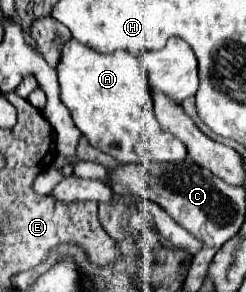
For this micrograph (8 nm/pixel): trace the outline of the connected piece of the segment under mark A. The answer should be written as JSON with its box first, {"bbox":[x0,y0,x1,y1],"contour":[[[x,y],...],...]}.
{"bbox":[58,39,186,163],"contour":[[[72,39],[66,43],[66,51],[62,51],[62,63],[58,65],[58,81],[62,87],[62,103],[68,107],[74,125],[88,139],[88,143],[108,155],[112,155],[120,163],[142,163],[142,161],[158,161],[158,163],[180,163],[186,159],[186,147],[170,133],[164,133],[160,123],[154,117],[154,93],[148,83],[146,67],[130,53],[98,53],[88,45],[82,45]]]}

